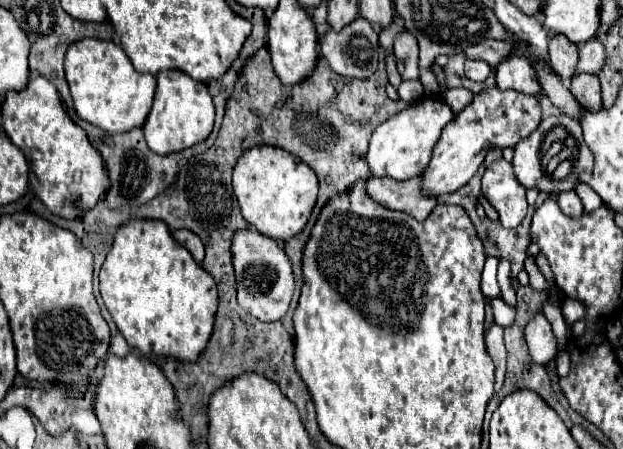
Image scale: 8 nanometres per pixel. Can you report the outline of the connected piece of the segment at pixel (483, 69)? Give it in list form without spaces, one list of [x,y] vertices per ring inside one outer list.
[[[471,59],[465,61],[465,75],[471,81],[485,81],[489,73],[491,73],[491,67],[485,61],[471,61]]]

